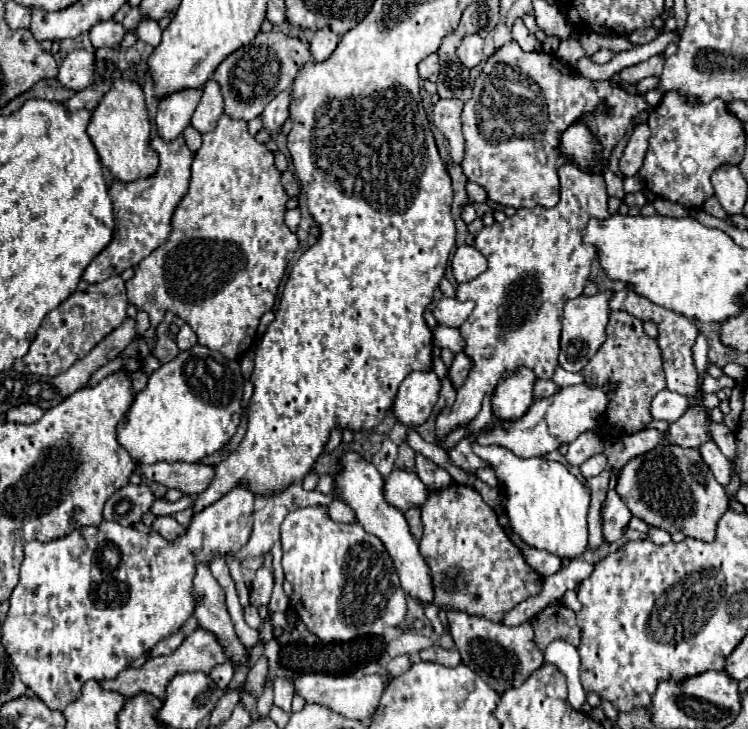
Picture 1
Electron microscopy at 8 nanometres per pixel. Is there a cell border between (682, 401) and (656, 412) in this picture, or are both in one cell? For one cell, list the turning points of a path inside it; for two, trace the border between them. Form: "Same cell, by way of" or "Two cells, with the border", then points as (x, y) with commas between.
Same cell, by way of (670, 410)

